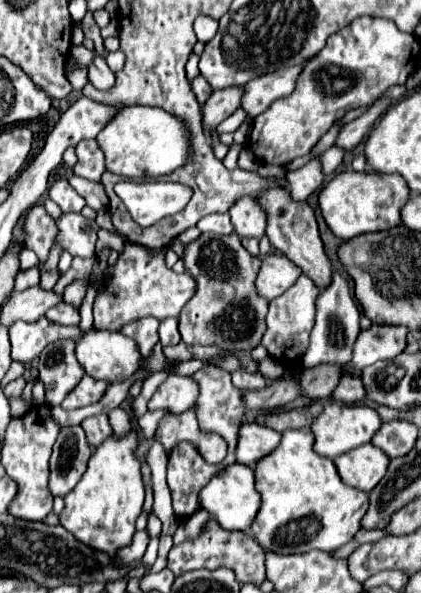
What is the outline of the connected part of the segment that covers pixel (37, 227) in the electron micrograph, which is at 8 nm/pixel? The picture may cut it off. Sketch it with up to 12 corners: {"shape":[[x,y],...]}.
{"shape":[[41,205],[27,211],[23,247],[41,263],[49,255],[55,221]]}

